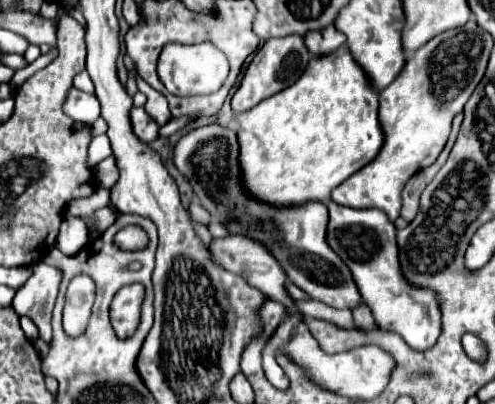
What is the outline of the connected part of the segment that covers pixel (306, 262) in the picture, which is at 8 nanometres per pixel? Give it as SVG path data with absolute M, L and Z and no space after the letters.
M220 124L200 126L188 132L174 146L174 166L188 178L200 204L210 212L212 218L220 220L228 232L242 234L258 240L272 252L290 282L302 288L310 298L320 300L334 308L352 308L362 302L358 288L344 266L344 262L326 244L328 210L322 202L304 202L292 206L272 206L256 200L242 188L242 168L238 162L238 136L236 130Z

